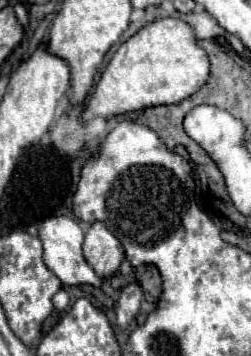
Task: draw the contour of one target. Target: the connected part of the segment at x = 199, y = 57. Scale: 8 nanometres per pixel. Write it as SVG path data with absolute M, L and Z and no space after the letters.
M163 17L147 23L117 49L103 71L81 121L89 123L95 117L111 119L145 107L179 103L205 85L209 67L209 57L199 45L189 23L175 17Z

